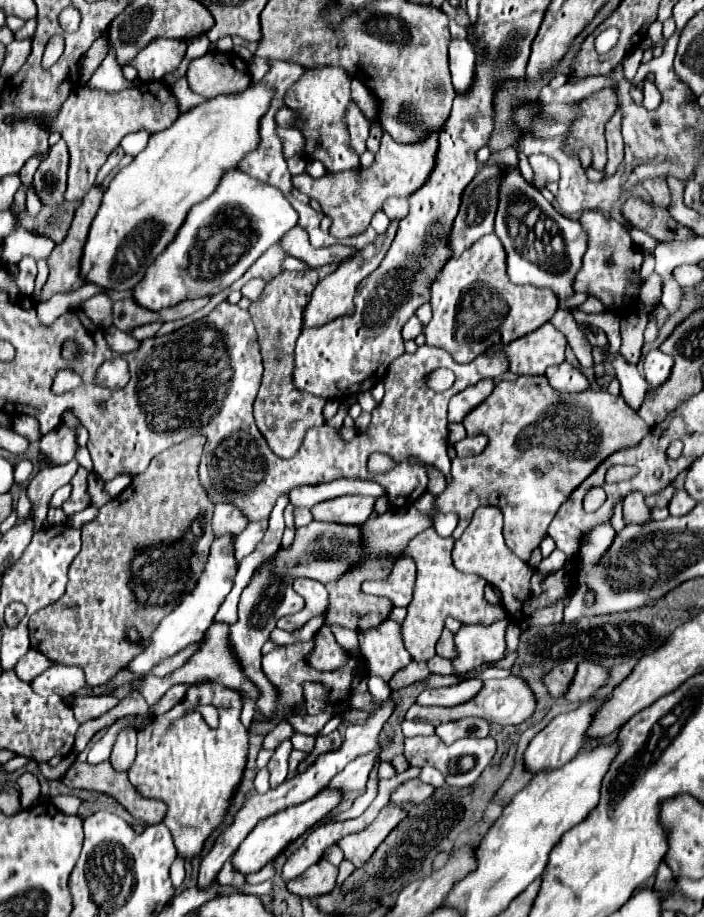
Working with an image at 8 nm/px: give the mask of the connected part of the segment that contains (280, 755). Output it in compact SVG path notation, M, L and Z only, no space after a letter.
M283 740L283 742L277 746L277 750L275 750L275 754L273 754L271 762L269 762L271 788L277 788L281 782L285 782L285 778L287 778L287 758L289 758L291 750L293 750L291 740Z

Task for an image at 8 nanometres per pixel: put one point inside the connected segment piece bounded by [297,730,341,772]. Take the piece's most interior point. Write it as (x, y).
(329, 743)

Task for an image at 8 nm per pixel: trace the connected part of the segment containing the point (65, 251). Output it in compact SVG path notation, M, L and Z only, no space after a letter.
M95 184L83 198L83 204L75 210L75 218L73 218L73 224L65 236L65 240L61 244L57 244L49 256L49 280L45 282L43 286L43 296L49 298L53 294L59 294L59 292L69 292L69 290L75 290L83 284L83 278L79 274L79 260L81 260L81 252L83 252L83 246L85 246L85 240L87 240L87 232L89 232L89 226L97 214L97 208L101 206L101 198L103 198L103 188L99 184Z

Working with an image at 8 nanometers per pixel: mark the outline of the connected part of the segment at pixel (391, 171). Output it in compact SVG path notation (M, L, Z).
M383 134L381 148L369 168L347 170L323 178L311 178L309 174L299 174L293 176L293 186L299 192L307 194L309 198L315 198L321 204L323 214L333 218L331 234L335 238L349 238L367 230L371 216L377 210L381 210L383 202L389 196L407 198L417 188L421 188L429 178L429 172L433 170L435 156L437 156L437 134L427 136L425 140L421 140L421 144L397 144L393 138L389 138L389 134Z

